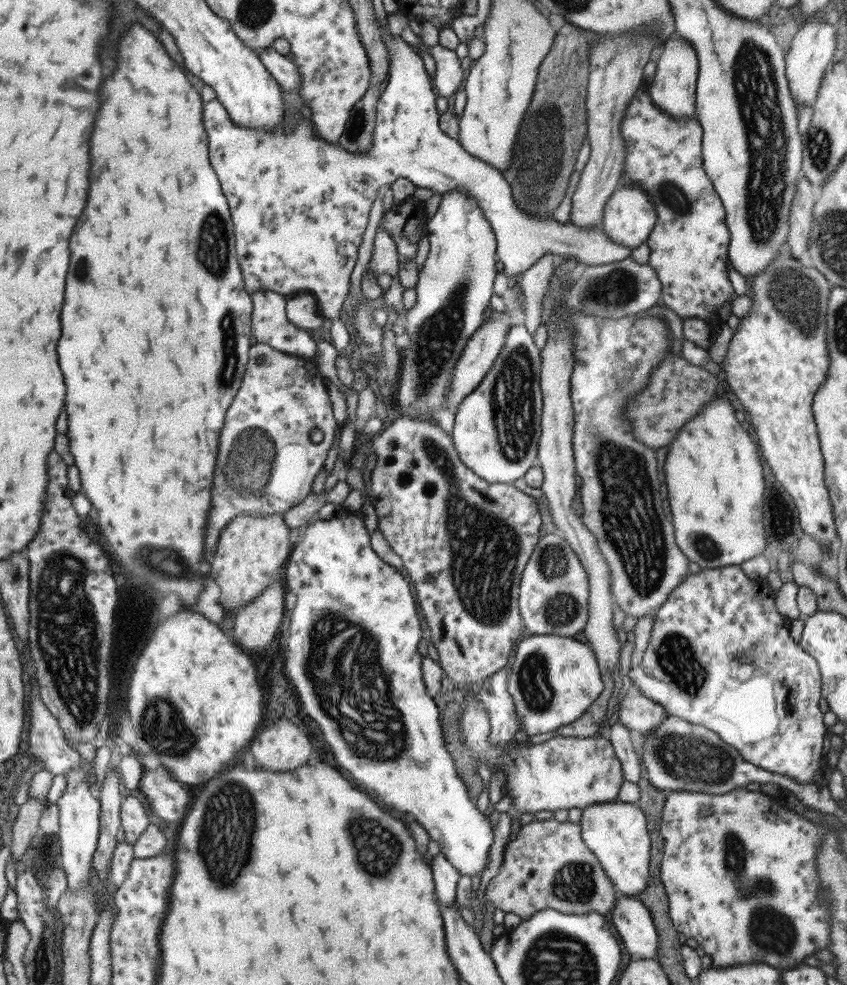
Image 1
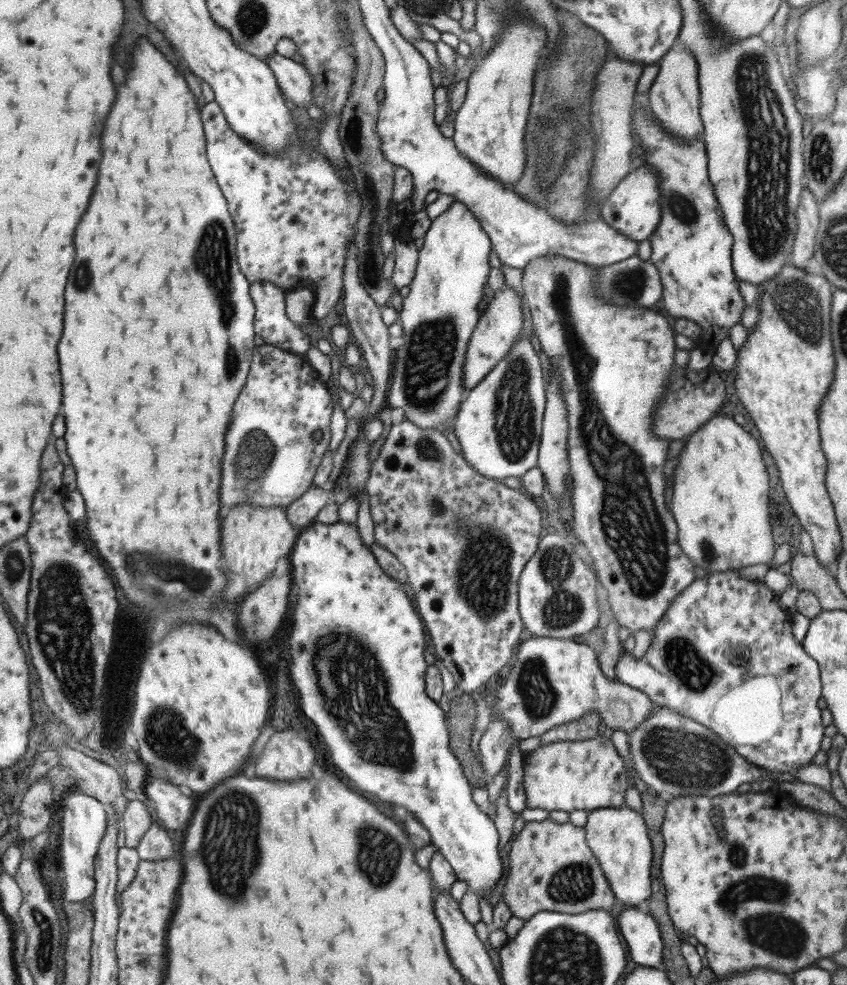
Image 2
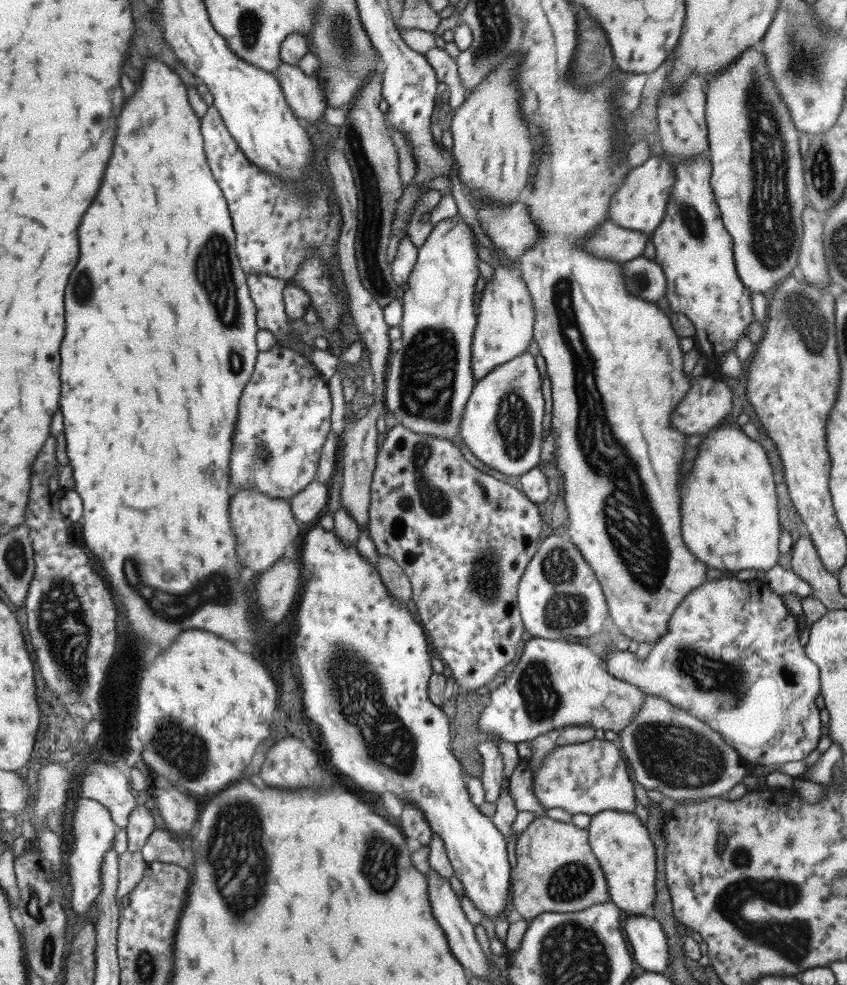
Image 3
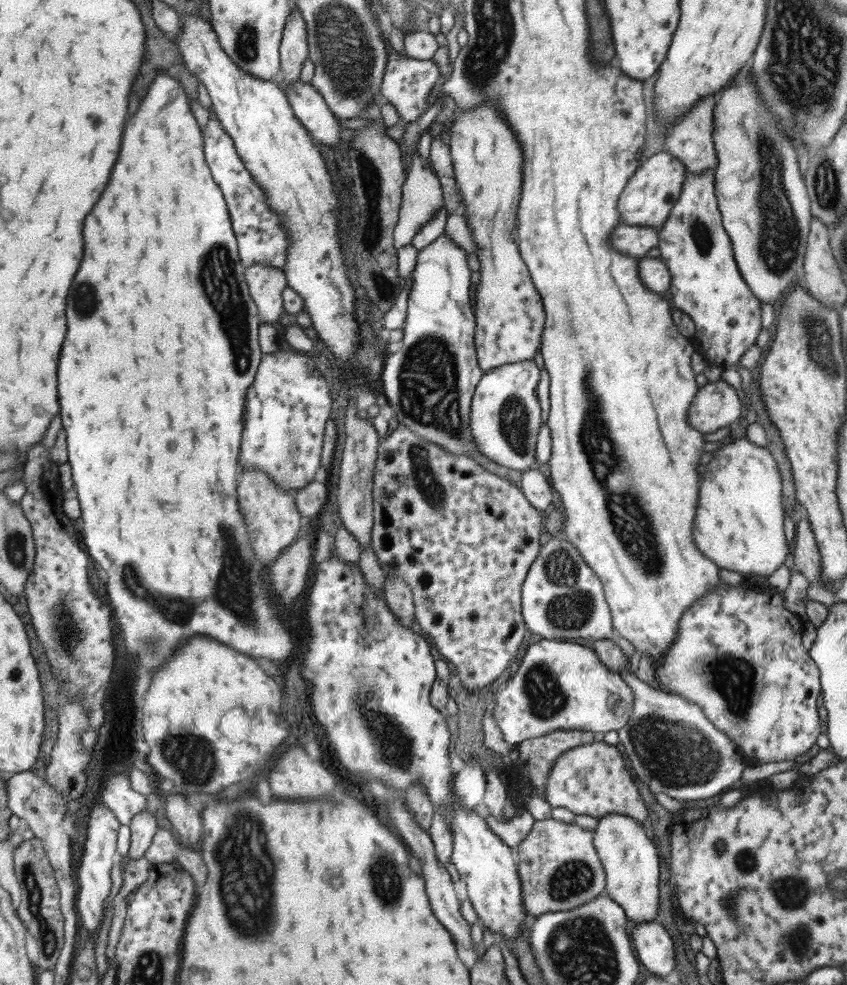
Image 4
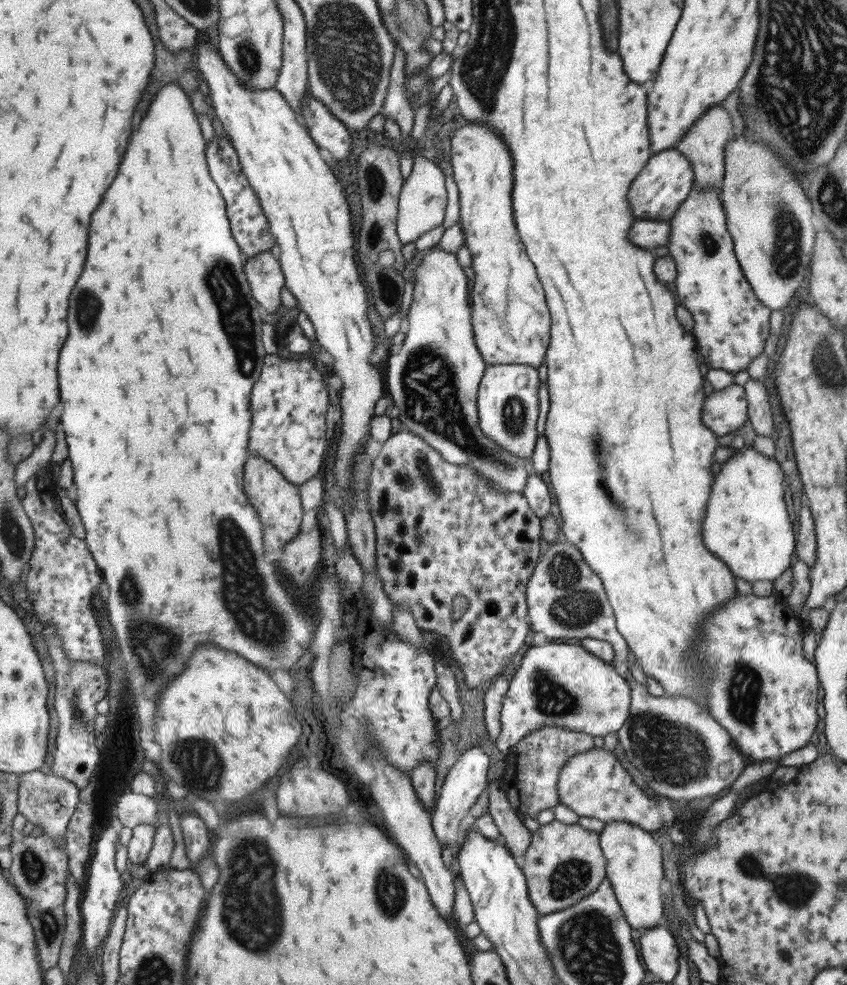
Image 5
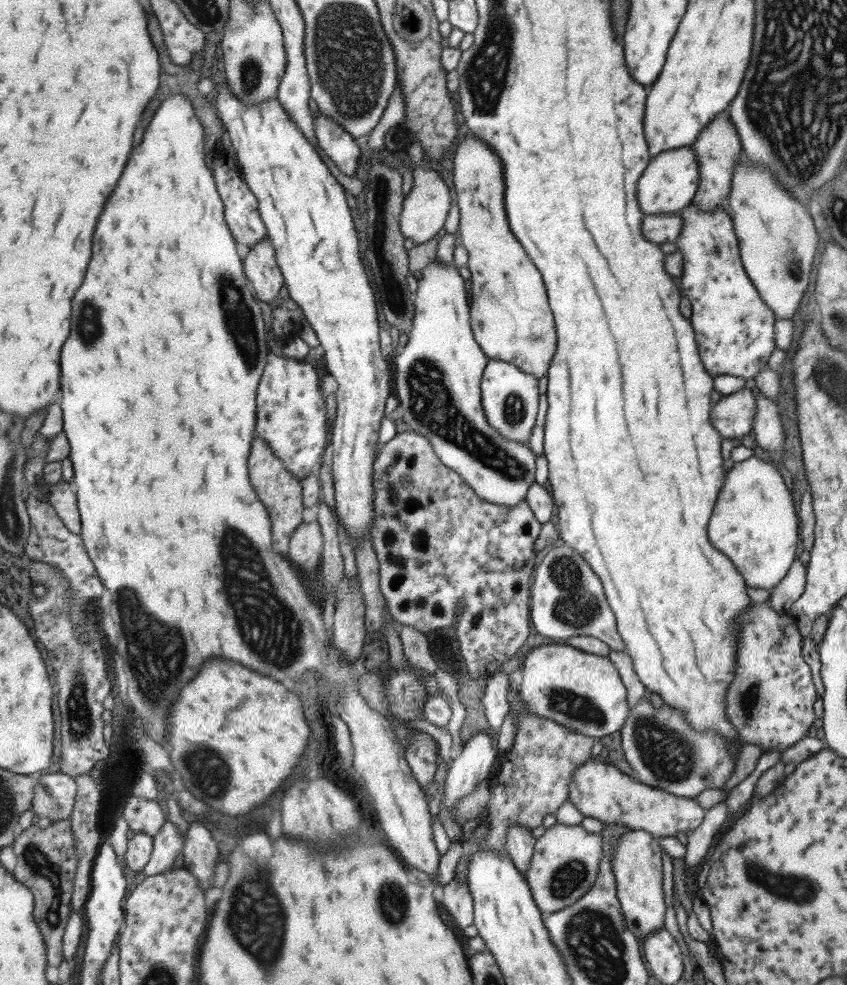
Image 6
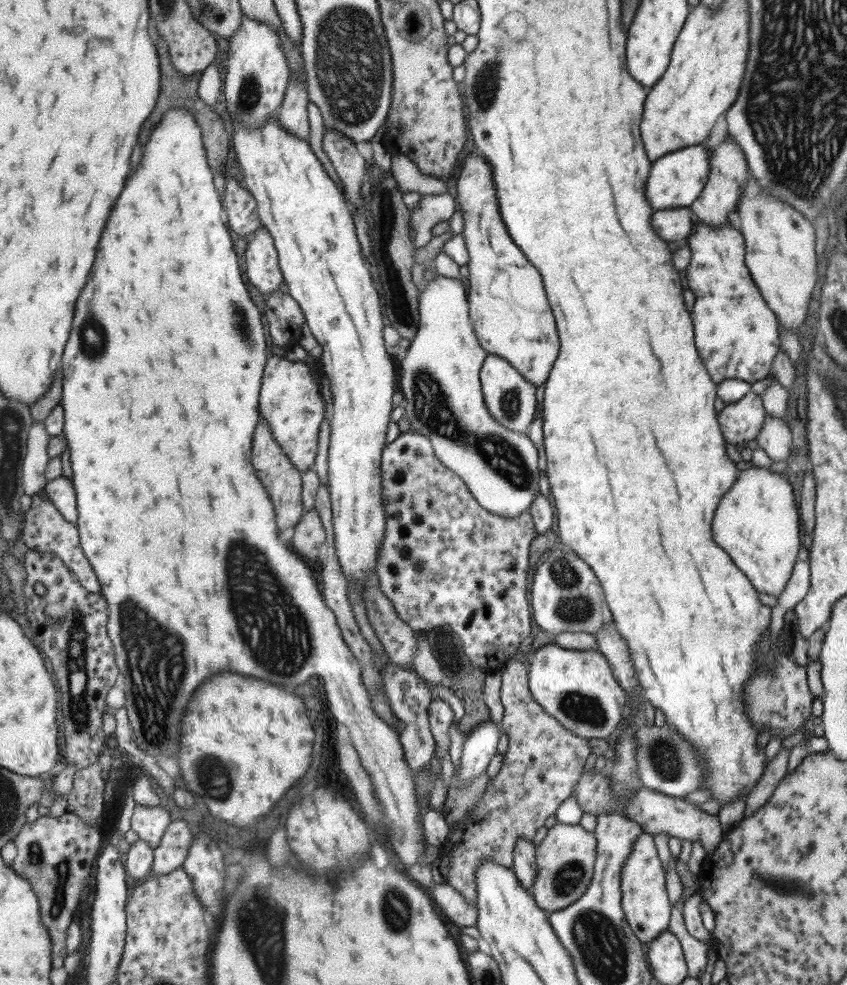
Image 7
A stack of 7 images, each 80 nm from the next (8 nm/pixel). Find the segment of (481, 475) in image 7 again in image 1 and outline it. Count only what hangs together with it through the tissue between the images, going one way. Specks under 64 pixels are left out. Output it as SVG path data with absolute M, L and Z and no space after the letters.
M459 190L442 195L442 201L432 219L427 222L429 253L420 271L416 305L408 310L404 331L410 343L402 351L402 372L400 382L393 392L393 400L401 406L413 406L419 411L420 419L431 420L435 408L446 407L446 394L454 375L455 365L464 352L470 338L483 326L485 312L493 298L493 286L498 276L498 236L487 220L479 201Z

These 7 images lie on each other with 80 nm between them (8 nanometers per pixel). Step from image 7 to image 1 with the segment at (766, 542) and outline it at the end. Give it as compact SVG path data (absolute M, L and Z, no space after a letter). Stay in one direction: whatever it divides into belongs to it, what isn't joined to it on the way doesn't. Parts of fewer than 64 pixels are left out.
M715 396L708 400L702 410L689 419L668 443L663 462L663 478L676 547L688 561L695 562L701 569L739 566L763 554L766 548L761 524L763 467L759 461L757 443L755 445L748 432L739 425L733 411L727 398Z

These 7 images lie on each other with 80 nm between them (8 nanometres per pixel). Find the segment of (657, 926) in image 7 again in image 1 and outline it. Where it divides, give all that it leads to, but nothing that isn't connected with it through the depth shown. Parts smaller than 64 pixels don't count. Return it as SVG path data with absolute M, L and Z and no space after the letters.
M621 801L597 803L582 809L578 824L583 844L597 857L617 895L637 896L647 884L650 859L650 840L643 811L636 804Z

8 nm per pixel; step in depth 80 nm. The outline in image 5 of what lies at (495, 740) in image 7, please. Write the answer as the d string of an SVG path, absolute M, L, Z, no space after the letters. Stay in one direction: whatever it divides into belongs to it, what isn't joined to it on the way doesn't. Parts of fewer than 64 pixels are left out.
M472 747L465 751L450 769L444 785L442 786L440 797L436 801L436 809L433 812L432 823L437 838L442 844L448 844L451 849L458 848L462 839L462 831L459 830L461 820L469 814L469 810L475 806L483 790L488 788L489 783L489 764L491 758L483 752L482 747Z

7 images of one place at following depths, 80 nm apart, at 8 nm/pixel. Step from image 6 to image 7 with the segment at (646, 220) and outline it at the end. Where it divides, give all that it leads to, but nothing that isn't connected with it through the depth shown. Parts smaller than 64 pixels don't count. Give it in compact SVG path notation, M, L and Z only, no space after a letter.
M689 207L655 211L650 218L651 229L665 241L682 243L693 228L694 216Z

